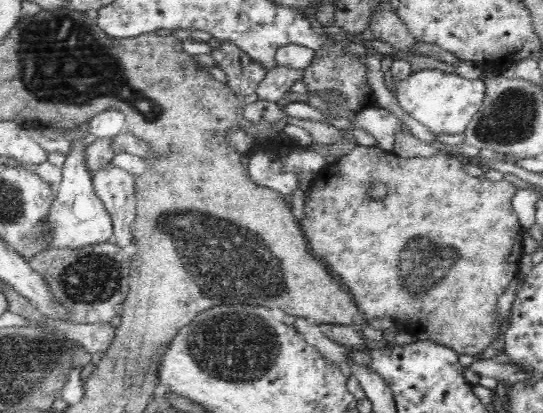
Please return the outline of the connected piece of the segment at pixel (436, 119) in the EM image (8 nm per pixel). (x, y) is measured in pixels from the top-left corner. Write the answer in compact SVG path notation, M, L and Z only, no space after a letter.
M423 69L412 72L405 80L394 84L392 93L399 106L412 118L437 134L463 134L471 118L484 100L484 80L470 80L457 72L446 73L440 69Z

